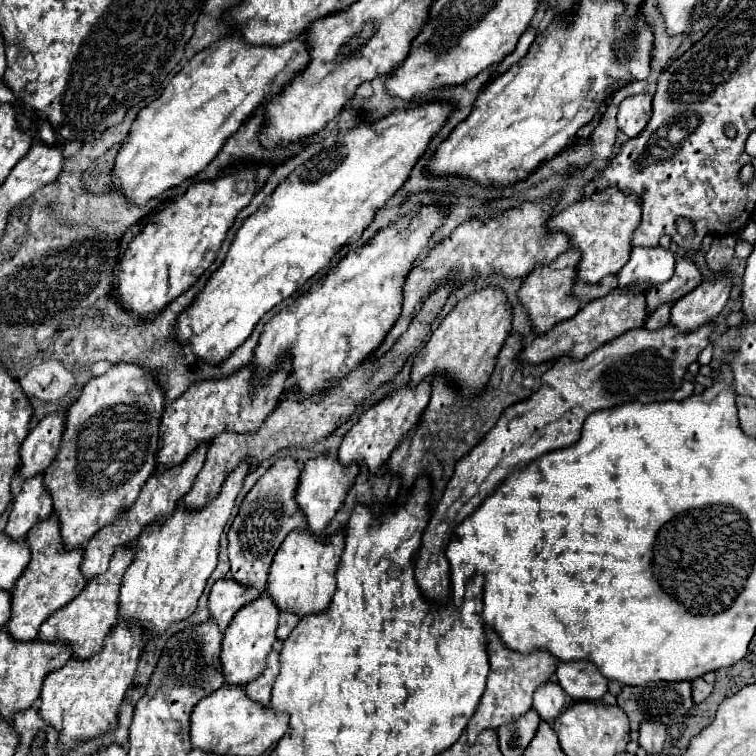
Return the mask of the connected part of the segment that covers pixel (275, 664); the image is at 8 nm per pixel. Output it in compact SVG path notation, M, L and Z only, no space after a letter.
M271 651L267 655L267 667L265 667L265 671L257 679L253 679L253 683L247 685L247 695L253 701L257 701L257 703L269 705L269 701L271 701L271 689L273 689L277 671L279 671L279 655L277 655L277 651Z

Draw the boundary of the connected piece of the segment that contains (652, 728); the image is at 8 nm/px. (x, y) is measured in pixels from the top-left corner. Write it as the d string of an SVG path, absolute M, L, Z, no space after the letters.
M643 721L641 729L639 729L639 745L647 751L647 753L657 753L661 751L665 737L667 737L667 729L661 723L651 723L651 721Z

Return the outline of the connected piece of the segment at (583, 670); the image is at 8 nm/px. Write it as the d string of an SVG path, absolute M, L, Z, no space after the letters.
M569 661L557 669L557 681L575 701L599 701L607 693L609 681L591 661Z

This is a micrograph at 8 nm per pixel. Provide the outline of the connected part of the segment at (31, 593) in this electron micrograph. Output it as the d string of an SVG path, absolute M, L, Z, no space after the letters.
M53 511L47 519L35 523L31 531L25 537L29 549L31 549L31 563L23 571L23 575L17 579L15 589L13 589L13 609L11 609L11 619L7 623L9 633L17 641L29 641L35 639L39 633L41 623L57 609L73 601L85 587L87 579L81 571L83 563L83 549L75 547L71 551L65 549L61 543L61 529L59 529L59 519L57 513Z

